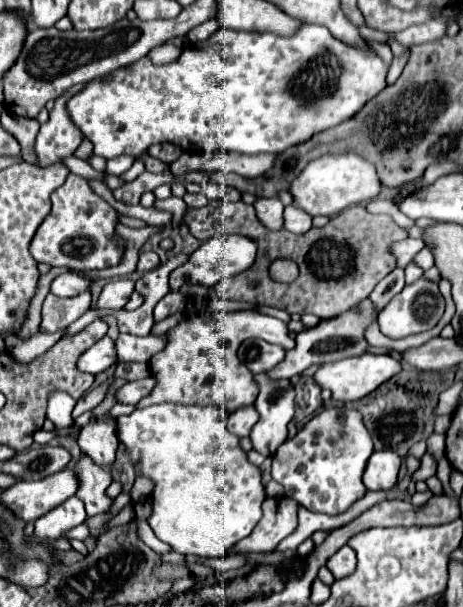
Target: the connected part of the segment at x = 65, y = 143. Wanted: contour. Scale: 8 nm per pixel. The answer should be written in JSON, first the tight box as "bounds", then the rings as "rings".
{"bounds":[35,85,85,167],"rings":[[[75,85],[75,87],[71,87],[71,91],[67,91],[67,95],[59,97],[55,101],[53,111],[49,113],[49,121],[41,125],[37,139],[35,139],[35,157],[37,157],[39,167],[59,163],[59,161],[71,157],[75,153],[75,149],[79,147],[83,135],[69,119],[65,101],[71,95],[75,95],[77,91],[81,91],[83,87],[85,85]]]}

